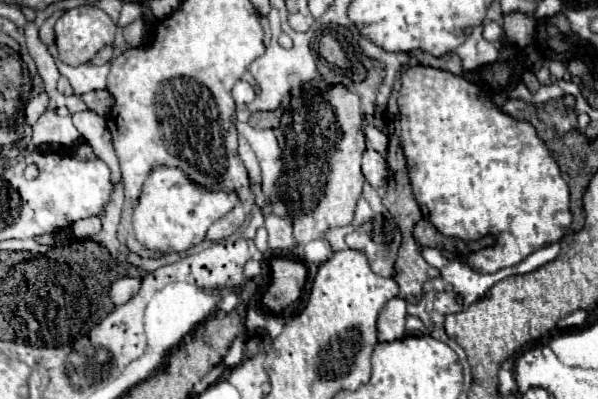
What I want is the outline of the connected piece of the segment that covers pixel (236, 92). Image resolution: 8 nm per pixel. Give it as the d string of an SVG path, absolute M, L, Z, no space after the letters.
M238 81L234 85L234 89L232 89L232 97L234 97L234 101L236 101L238 107L248 105L248 103L254 101L254 89L246 81Z

